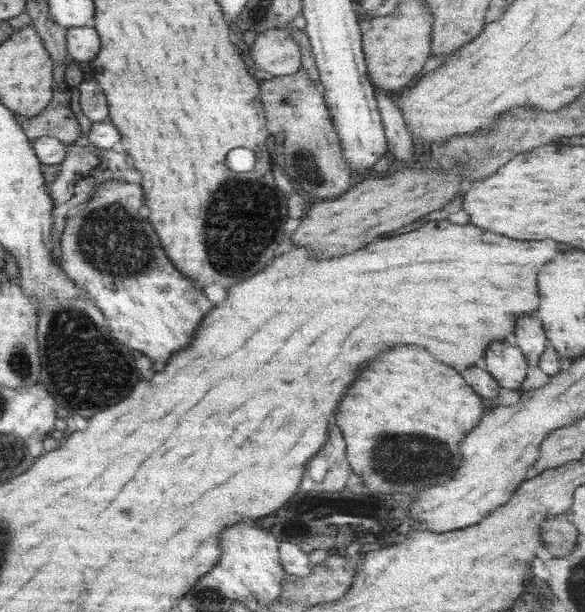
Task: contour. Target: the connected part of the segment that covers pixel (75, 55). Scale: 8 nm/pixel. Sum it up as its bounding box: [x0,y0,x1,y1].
[67,25,101,63]

